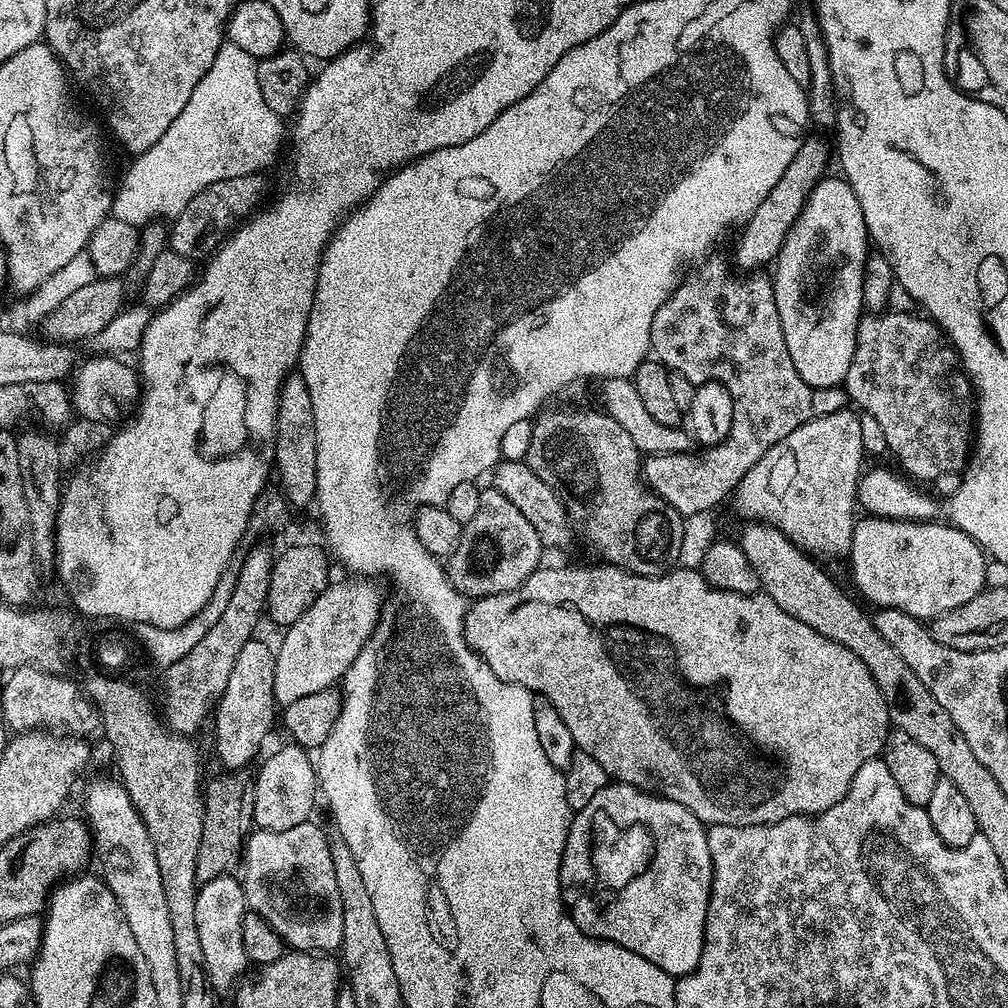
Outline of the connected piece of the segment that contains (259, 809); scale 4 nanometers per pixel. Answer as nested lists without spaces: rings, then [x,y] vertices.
[[[291,742],[285,743],[285,748],[277,750],[273,756],[268,756],[264,760],[264,765],[257,771],[254,776],[252,785],[252,822],[257,829],[265,828],[266,830],[290,830],[290,826],[309,823],[312,807],[318,800],[318,772],[314,767],[312,760],[307,751],[301,748],[299,744]]]

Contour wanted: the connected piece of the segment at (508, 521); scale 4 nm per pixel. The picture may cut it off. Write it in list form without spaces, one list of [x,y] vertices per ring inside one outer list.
[[[491,486],[480,494],[478,514],[460,529],[460,541],[446,558],[448,581],[465,598],[479,598],[514,590],[541,567],[542,545],[534,526],[501,492]]]

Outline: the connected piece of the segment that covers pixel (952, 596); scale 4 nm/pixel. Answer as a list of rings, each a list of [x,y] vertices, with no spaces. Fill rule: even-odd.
[[[865,515],[857,519],[854,526],[852,549],[848,551],[846,560],[852,563],[852,580],[857,590],[870,603],[876,604],[877,609],[902,610],[921,622],[931,622],[946,614],[946,610],[954,610],[954,606],[970,602],[970,598],[985,589],[985,553],[976,541],[947,522],[887,520],[881,516]]]

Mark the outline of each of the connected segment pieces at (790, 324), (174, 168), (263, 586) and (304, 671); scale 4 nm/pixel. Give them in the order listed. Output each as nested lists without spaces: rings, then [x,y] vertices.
[[[839,175],[831,176],[818,181],[808,195],[794,226],[786,234],[786,242],[782,242],[782,250],[774,261],[776,276],[771,277],[786,350],[790,350],[790,362],[794,362],[794,370],[798,370],[802,382],[812,388],[843,385],[854,358],[856,336],[860,333],[860,321],[865,311],[862,282],[864,264],[870,255],[870,241],[862,218],[862,206],[858,206],[858,198],[847,180]]]
[[[227,42],[221,44],[218,54],[214,58],[214,62],[206,74],[202,78],[202,82],[198,82],[198,86],[194,86],[194,94],[190,94],[190,102],[186,102],[182,114],[178,114],[178,118],[174,118],[174,122],[170,122],[170,130],[166,130],[166,134],[150,146],[148,150],[137,155],[129,166],[128,173],[121,180],[118,180],[118,187],[114,192],[114,215],[122,222],[130,222],[137,226],[143,226],[155,221],[157,218],[175,218],[182,214],[182,210],[186,210],[186,202],[190,202],[190,198],[194,198],[194,194],[198,194],[206,186],[214,186],[214,182],[222,182],[226,178],[238,178],[239,176],[249,175],[252,164],[252,156],[272,156],[276,152],[276,147],[286,140],[286,124],[280,113],[270,110],[270,106],[266,106],[266,98],[262,98],[262,90],[258,90],[258,74],[256,73],[257,57],[246,54],[246,50],[241,50],[239,46],[234,46]]]
[[[256,544],[244,556],[244,561],[236,568],[234,592],[230,594],[230,602],[226,602],[226,610],[222,618],[210,626],[206,638],[190,650],[184,658],[178,658],[168,668],[163,669],[164,676],[164,714],[165,725],[180,736],[191,737],[204,718],[209,717],[214,701],[226,690],[226,682],[230,682],[230,670],[234,670],[234,662],[238,658],[238,650],[253,639],[256,619],[262,616],[268,603],[268,587],[274,552],[264,544]]]
[[[364,578],[348,580],[345,584],[329,583],[323,592],[316,593],[314,602],[307,608],[293,624],[283,629],[284,637],[280,640],[280,649],[275,649],[274,655],[274,684],[272,699],[277,705],[283,706],[295,702],[298,698],[306,698],[306,694],[316,694],[333,685],[343,677],[344,672],[351,666],[354,658],[366,646],[372,637],[376,623],[380,621],[382,611],[382,596],[380,592]]]

